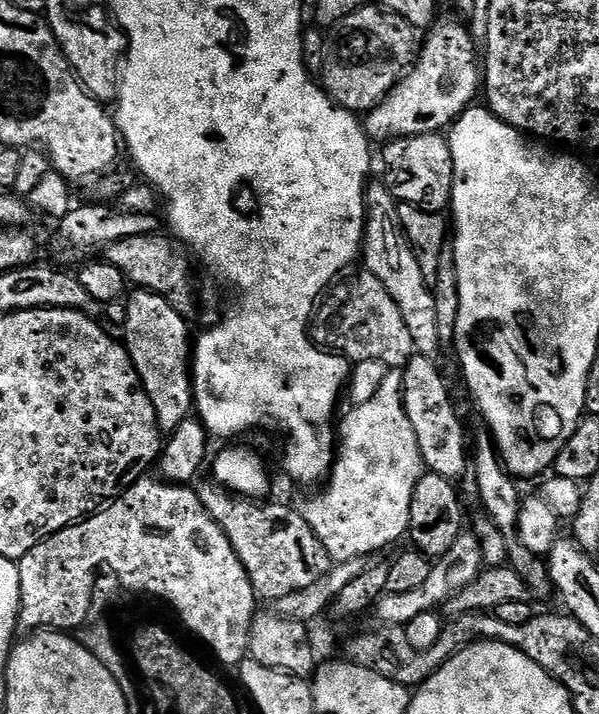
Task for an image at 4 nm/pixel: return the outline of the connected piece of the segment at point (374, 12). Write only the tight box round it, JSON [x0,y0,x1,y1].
[322,8,418,114]

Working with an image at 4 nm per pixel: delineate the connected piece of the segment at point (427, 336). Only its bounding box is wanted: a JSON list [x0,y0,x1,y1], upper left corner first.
[362,182,442,357]

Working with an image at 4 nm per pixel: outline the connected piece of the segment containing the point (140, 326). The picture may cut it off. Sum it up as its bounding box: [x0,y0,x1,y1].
[122,289,194,434]

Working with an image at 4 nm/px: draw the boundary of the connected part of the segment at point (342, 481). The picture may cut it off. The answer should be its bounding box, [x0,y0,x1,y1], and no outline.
[302,370,426,564]

